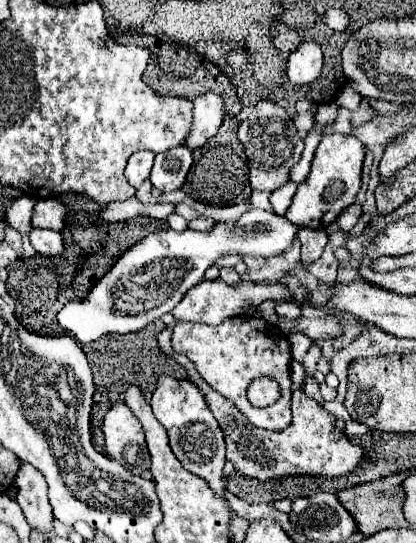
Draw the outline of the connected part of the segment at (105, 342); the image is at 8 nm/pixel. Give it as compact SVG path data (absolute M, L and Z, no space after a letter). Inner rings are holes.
M162 321L150 323L146 325L142 331L132 333L132 335L114 335L110 333L108 337L100 337L94 347L92 347L92 373L94 373L94 401L92 401L92 415L90 415L90 425L92 431L100 431L102 419L104 415L110 411L112 405L116 405L118 401L124 401L124 393L130 385L136 385L144 395L150 391L154 391L154 383L156 383L156 371L166 369L170 363L170 375L174 377L186 377L186 369L180 367L172 357L164 355L156 343L156 335L164 329L166 325Z

